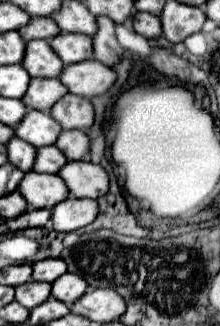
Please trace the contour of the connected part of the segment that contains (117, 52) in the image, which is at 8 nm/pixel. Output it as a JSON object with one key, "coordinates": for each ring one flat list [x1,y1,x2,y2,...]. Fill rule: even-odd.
{"coordinates":[[97,16,97,32,93,36,93,54,95,54,95,60,103,62,105,66,115,66,123,56,123,48,119,46,115,36,115,22,105,16]]}

